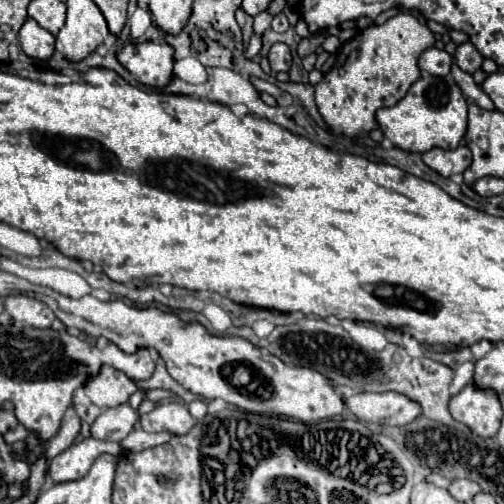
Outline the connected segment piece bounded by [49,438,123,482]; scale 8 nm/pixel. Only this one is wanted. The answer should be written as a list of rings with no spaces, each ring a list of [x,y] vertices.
[[[95,438],[79,440],[49,462],[49,476],[53,482],[79,480],[89,472],[89,468],[93,466],[93,460],[97,460],[97,456],[101,456],[101,454],[119,456],[121,452],[123,452],[123,448],[117,442],[103,442],[103,440],[95,440]]]

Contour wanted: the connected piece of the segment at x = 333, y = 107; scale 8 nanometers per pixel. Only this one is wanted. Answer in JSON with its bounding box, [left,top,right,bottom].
[315,12,433,136]

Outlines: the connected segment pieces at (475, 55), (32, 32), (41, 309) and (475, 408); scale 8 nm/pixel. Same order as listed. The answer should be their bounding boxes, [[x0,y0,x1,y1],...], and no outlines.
[[455,42,483,74],[19,20,55,60],[5,294,55,328],[449,384,501,438]]

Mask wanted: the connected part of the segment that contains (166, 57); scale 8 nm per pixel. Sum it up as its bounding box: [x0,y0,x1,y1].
[117,44,173,88]

